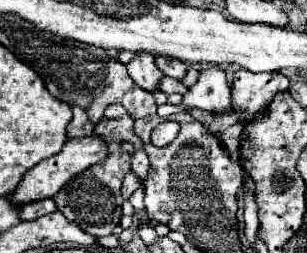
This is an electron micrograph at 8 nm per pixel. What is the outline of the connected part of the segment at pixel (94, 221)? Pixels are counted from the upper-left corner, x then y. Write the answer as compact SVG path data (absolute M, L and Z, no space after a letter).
M124 114L116 120L102 118L94 126L94 136L100 138L100 134L102 134L102 138L108 144L108 156L104 160L100 160L98 164L86 168L82 174L76 174L54 196L56 210L62 212L66 216L66 220L78 224L86 234L106 236L106 234L112 234L112 230L120 224L122 202L124 202L124 198L120 194L120 186L122 186L122 180L124 180L126 172L130 172L130 154L124 152L120 144L126 142L128 138L132 138L132 134L134 134L132 126L134 126L134 118L128 116L128 114Z

